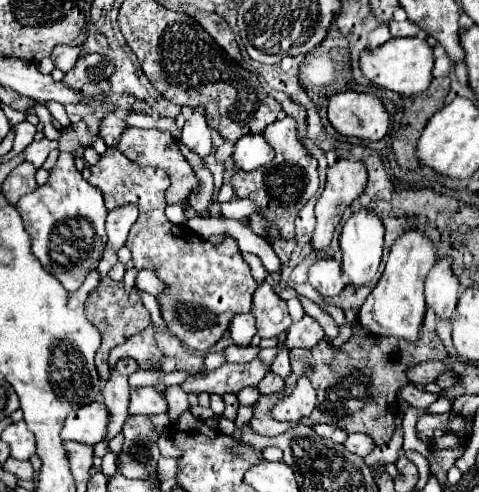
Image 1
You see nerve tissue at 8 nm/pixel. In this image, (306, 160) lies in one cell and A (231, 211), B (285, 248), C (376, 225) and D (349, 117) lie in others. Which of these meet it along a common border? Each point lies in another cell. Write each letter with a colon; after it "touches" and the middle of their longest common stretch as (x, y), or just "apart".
A: touches (251, 202)
B: touches (285, 239)
C: apart
D: apart

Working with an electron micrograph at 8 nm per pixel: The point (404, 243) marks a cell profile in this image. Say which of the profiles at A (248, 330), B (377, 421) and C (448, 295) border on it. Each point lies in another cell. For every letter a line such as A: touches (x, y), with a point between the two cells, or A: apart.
A: apart
B: touches (391, 337)
C: touches (425, 281)

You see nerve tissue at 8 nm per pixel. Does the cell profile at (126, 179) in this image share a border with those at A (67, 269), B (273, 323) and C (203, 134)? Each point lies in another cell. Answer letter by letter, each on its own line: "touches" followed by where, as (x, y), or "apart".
A: touches (101, 192)
B: touches (253, 297)
C: apart

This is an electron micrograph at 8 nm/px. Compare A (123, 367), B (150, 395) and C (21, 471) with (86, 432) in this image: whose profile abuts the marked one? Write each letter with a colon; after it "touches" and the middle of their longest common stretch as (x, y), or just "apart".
A: touches (108, 418)
B: apart
C: apart

